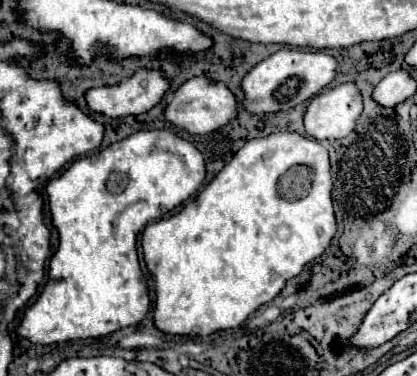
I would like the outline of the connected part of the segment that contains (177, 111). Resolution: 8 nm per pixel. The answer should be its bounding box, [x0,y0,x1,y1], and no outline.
[165,76,237,134]

